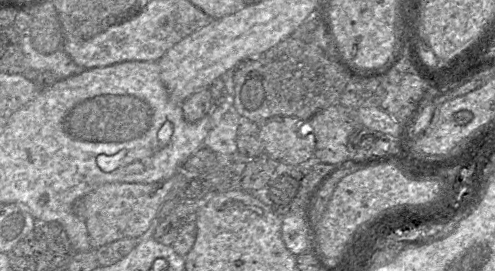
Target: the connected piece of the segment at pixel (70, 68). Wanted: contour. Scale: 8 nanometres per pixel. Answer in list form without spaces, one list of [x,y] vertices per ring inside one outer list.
[[[30,29],[19,32],[19,35],[26,60],[26,69],[52,72],[57,80],[78,75],[86,70],[77,65],[63,49],[59,49],[51,54],[37,52],[32,45]]]

